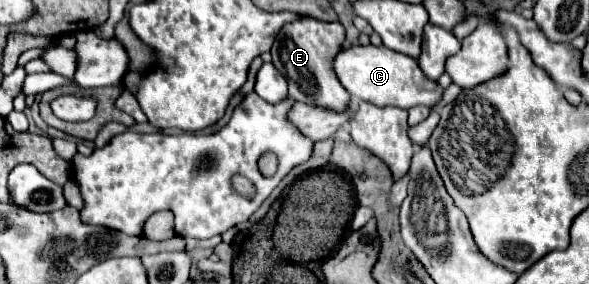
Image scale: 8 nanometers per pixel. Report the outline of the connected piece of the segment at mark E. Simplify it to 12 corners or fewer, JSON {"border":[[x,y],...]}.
{"border":[[301,16],[271,56],[295,102],[351,108],[331,68],[345,30]]}

